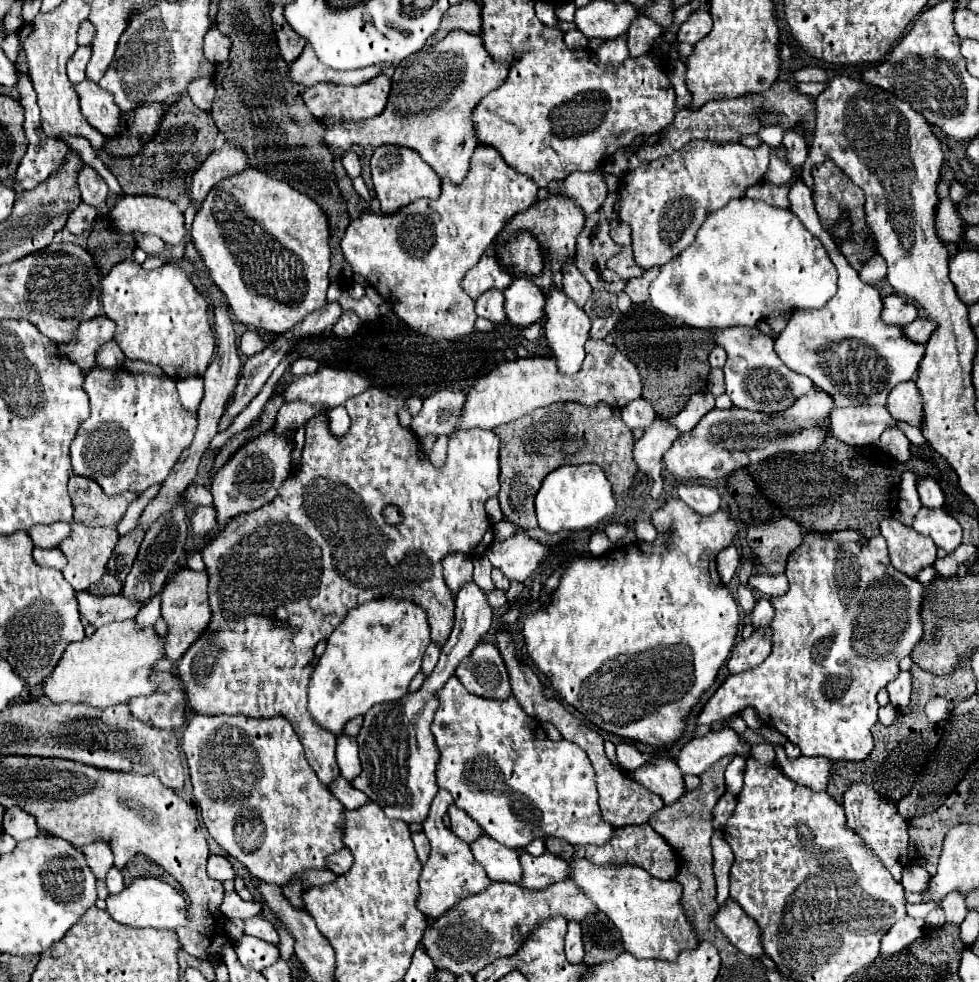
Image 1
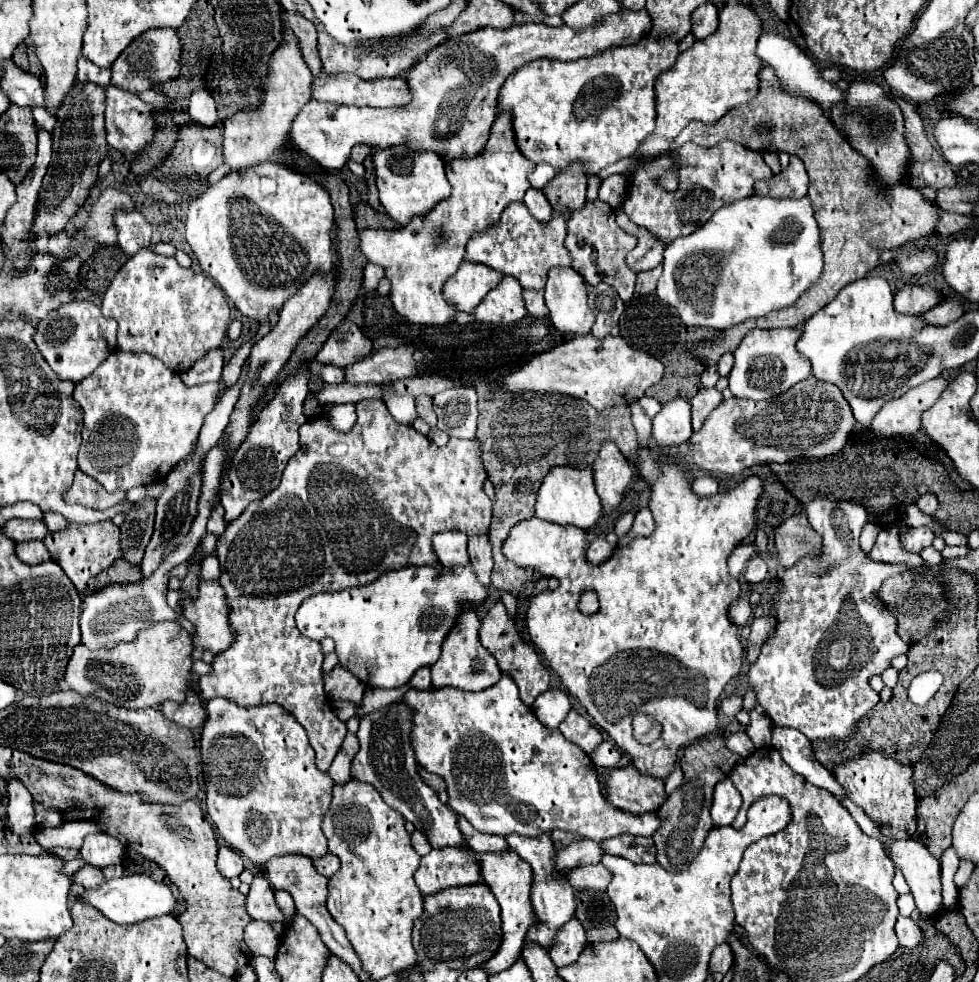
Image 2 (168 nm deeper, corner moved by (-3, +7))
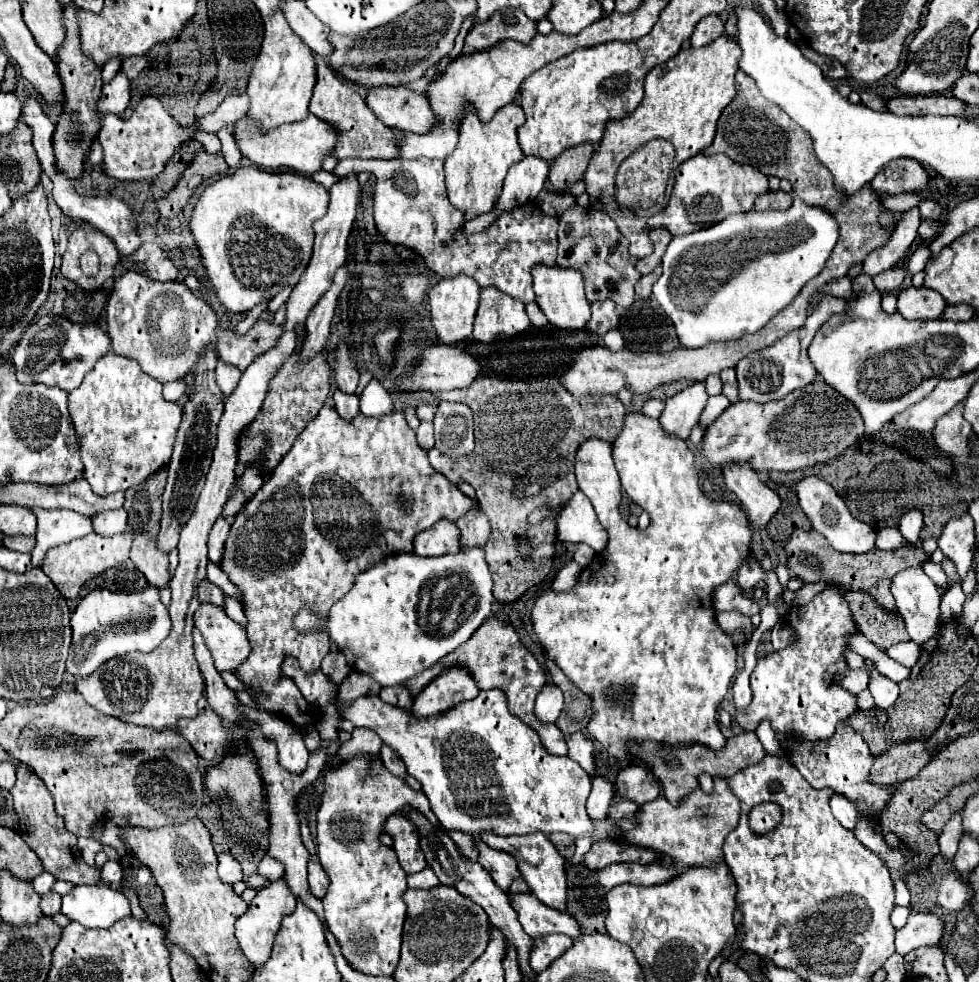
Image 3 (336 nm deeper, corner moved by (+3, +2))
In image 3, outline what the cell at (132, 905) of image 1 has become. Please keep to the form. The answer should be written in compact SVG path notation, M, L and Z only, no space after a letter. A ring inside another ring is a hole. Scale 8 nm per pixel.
M75 886L67 896L63 896L61 912L85 928L109 928L117 920L131 916L131 906L121 890L113 890L109 886Z

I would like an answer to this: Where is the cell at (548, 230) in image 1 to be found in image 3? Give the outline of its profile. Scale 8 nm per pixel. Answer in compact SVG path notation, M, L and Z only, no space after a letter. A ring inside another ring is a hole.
M583 144L583 146L575 146L571 150L565 150L563 154L559 154L559 158L553 160L551 168L549 168L549 182L553 186L555 192L563 194L567 192L567 188L571 184L575 184L577 180L583 178L589 160L593 156L595 146L593 144Z

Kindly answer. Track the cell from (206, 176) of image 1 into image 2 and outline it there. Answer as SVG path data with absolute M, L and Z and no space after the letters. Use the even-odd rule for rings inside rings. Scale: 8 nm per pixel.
M285 21L283 41L277 51L269 59L267 81L261 85L261 105L253 111L239 111L233 117L223 121L223 157L225 163L231 163L235 169L257 165L263 161L273 161L273 155L279 147L285 145L289 129L297 113L305 103L311 101L313 91L313 75L303 61L297 37L291 33L291 27Z

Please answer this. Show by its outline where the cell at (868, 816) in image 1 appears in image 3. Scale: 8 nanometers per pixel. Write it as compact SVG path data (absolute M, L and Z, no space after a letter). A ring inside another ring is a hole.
M843 722L837 728L835 736L831 740L823 740L823 742L795 742L795 740L783 738L783 736L781 736L781 742L789 752L793 766L803 774L803 778L811 786L831 788L833 792L847 796L847 800L853 802L857 810L861 810L861 812L869 810L869 818L873 818L873 820L881 818L881 810L891 800L895 786L875 786L873 782L869 782L869 770L871 770L871 762L875 762L875 758L869 752L869 746L865 744L865 740L853 728L849 728Z

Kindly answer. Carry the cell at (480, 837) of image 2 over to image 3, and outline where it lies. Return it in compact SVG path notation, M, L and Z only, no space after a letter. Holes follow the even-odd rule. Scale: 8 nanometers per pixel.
M476 840L475 843L479 850L478 862L491 874L497 886L505 894L529 892L529 886L525 884L525 880L517 870L517 860L511 854L495 850L482 840Z

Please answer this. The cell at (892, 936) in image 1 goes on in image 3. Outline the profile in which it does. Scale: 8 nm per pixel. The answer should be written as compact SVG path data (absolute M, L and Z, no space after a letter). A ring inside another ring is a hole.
M911 914L907 924L897 930L895 952L907 956L919 946L933 946L943 934L943 920L935 914Z

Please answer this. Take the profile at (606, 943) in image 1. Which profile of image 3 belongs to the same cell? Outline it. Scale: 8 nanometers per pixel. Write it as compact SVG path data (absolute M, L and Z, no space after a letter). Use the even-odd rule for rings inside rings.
M583 864L567 870L567 912L579 922L583 934L605 934L607 902L605 890L599 886L595 872Z

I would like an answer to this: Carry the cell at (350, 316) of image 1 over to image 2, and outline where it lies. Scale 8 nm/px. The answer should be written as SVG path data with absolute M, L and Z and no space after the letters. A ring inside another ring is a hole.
M341 321L315 359L321 365L335 365L339 369L347 369L349 365L365 359L367 355L371 355L371 343L363 339L361 329L351 321Z

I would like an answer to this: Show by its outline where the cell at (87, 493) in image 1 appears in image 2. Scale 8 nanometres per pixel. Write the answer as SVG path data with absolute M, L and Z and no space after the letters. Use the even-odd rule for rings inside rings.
M77 471L75 473L75 479L73 479L73 485L65 491L65 503L79 503L79 505L85 505L89 509L109 509L113 505L117 505L123 497L125 497L125 491L119 489L115 493L107 493L105 489L101 489L101 485L97 481L93 481L93 477Z

